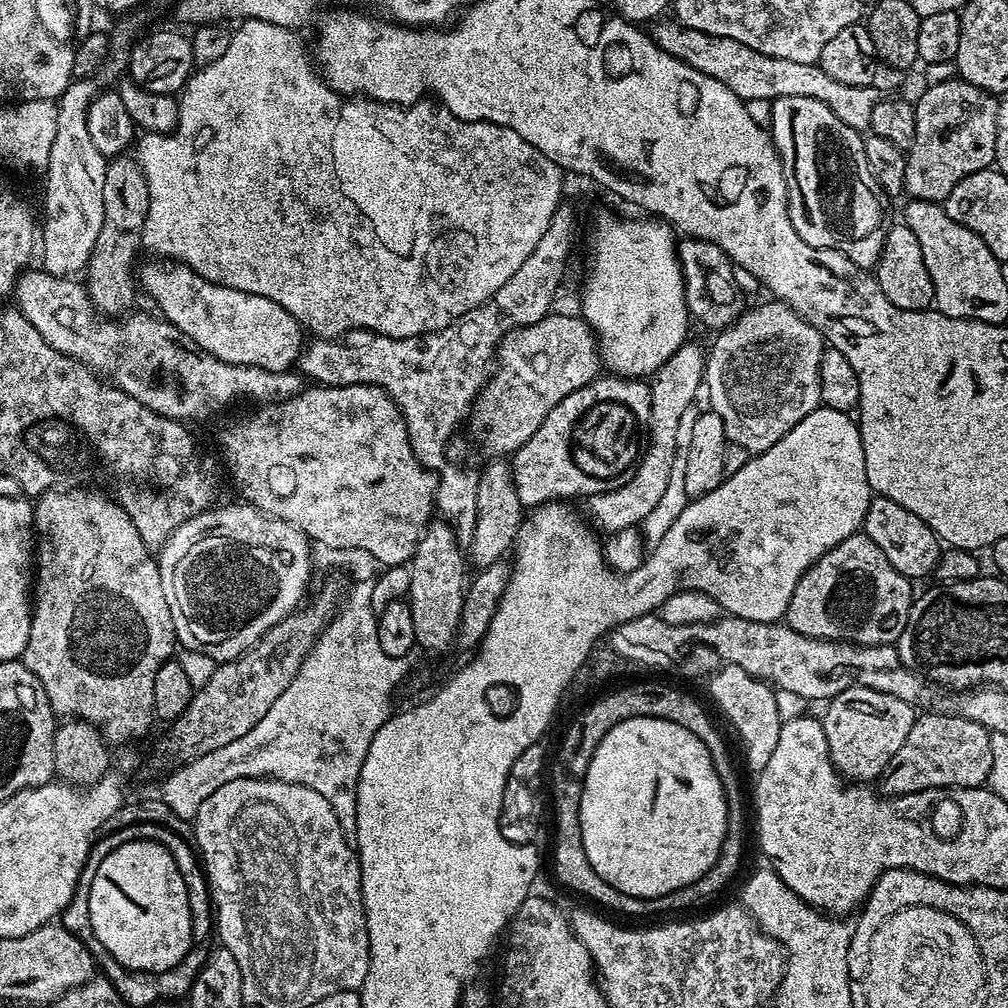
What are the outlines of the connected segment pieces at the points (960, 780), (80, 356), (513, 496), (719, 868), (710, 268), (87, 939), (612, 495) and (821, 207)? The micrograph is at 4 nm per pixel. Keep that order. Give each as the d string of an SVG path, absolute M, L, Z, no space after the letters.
M933 712L920 714L910 734L906 734L906 742L886 766L882 792L891 798L931 788L979 788L988 783L991 761L990 733L978 722Z
M43 270L32 271L21 272L14 289L15 307L27 318L30 326L34 326L34 330L38 330L38 334L42 334L42 338L46 338L46 342L54 346L54 350L101 377L109 376L112 379L109 381L115 387L138 398L142 406L150 406L150 410L154 410L160 416L189 422L188 420L194 419L195 416L210 415L216 404L220 408L226 407L232 399L279 402L301 391L302 380L295 371L267 372L254 366L234 366L230 362L222 362L198 347L193 340L187 340L173 324L155 315L152 317L144 312L133 311L123 318L105 318L93 308L87 287L81 281L79 284L79 279L51 276Z
M492 458L487 463L488 465L478 472L478 508L470 545L470 551L472 551L470 560L471 563L472 560L476 563L477 569L495 564L509 555L516 541L520 523L526 515L526 509L521 504L512 481L511 463L504 458Z
M735 830L729 831L724 838L724 845L720 851L720 858L716 865L704 873L702 878L698 878L690 886L679 888L677 892L671 892L665 896L658 896L655 900L641 901L638 896L627 896L622 894L614 886L610 886L590 866L586 858L586 850L582 844L560 844L560 848L554 844L550 848L550 868L554 872L560 868L560 875L555 879L561 885L569 888L572 892L581 892L588 900L593 900L596 904L601 904L604 908L613 908L616 912L625 912L628 916L652 916L655 912L680 912L683 908L692 908L695 904L700 904L703 900L708 900L711 896L716 896L732 880L732 875L740 868L740 859L744 856L744 840Z
M684 238L679 241L678 255L684 275L684 297L689 317L693 321L701 320L711 330L723 330L735 324L746 310L746 303L740 293L740 284L736 281L737 269L727 254L705 240Z
M138 823L124 829L105 831L103 835L92 841L92 848L88 852L83 870L80 871L72 900L58 917L62 927L70 930L88 947L91 956L100 956L100 945L102 944L102 942L98 942L98 938L94 934L94 926L88 928L88 923L90 923L90 882L94 882L94 874L98 874L98 866L102 866L102 858L106 858L106 854L110 854L110 850L118 850L118 846L122 846L128 840L150 839L158 841L162 846L166 846L166 850L170 850L170 858L174 858L174 862L184 876L203 876L202 884L208 884L208 877L204 874L201 857L194 851L193 845L187 839L172 833L170 829L166 829L162 825Z
M686 342L678 350L674 350L674 354L666 358L664 365L651 377L650 422L638 467L609 492L587 497L588 512L593 520L591 523L601 533L615 534L626 530L627 527L643 525L646 514L650 514L650 510L658 506L662 493L670 483L670 466L678 450L680 441L678 426L682 422L682 414L686 414L686 410L693 407L692 399L695 398L696 391L701 391L704 383L706 352L703 347L700 349L698 345L692 343Z
M793 96L772 101L770 131L782 162L788 191L788 213L798 238L802 238L802 242L810 242L810 246L815 248L838 250L860 268L875 269L886 242L890 219L884 209L884 192L878 186L874 174L870 174L870 166L866 162L864 136L846 126L846 122L834 118L830 106L814 98Z

